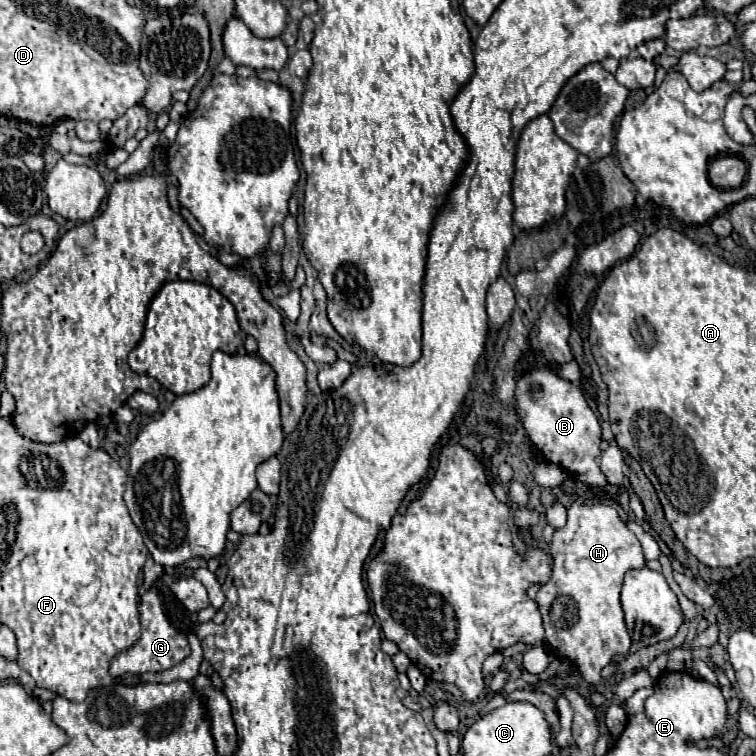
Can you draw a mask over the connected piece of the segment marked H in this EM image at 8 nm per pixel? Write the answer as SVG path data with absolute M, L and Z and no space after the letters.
M573 503L567 509L569 519L567 525L553 535L553 573L551 581L537 591L535 603L539 605L543 627L545 627L545 643L555 657L565 657L581 675L581 681L589 687L599 683L599 673L605 665L611 663L615 655L625 655L631 651L633 639L625 627L623 609L621 609L621 587L623 575L631 569L643 569L645 557L639 545L639 539L627 529L627 525L619 519L617 511L609 505L583 505Z

